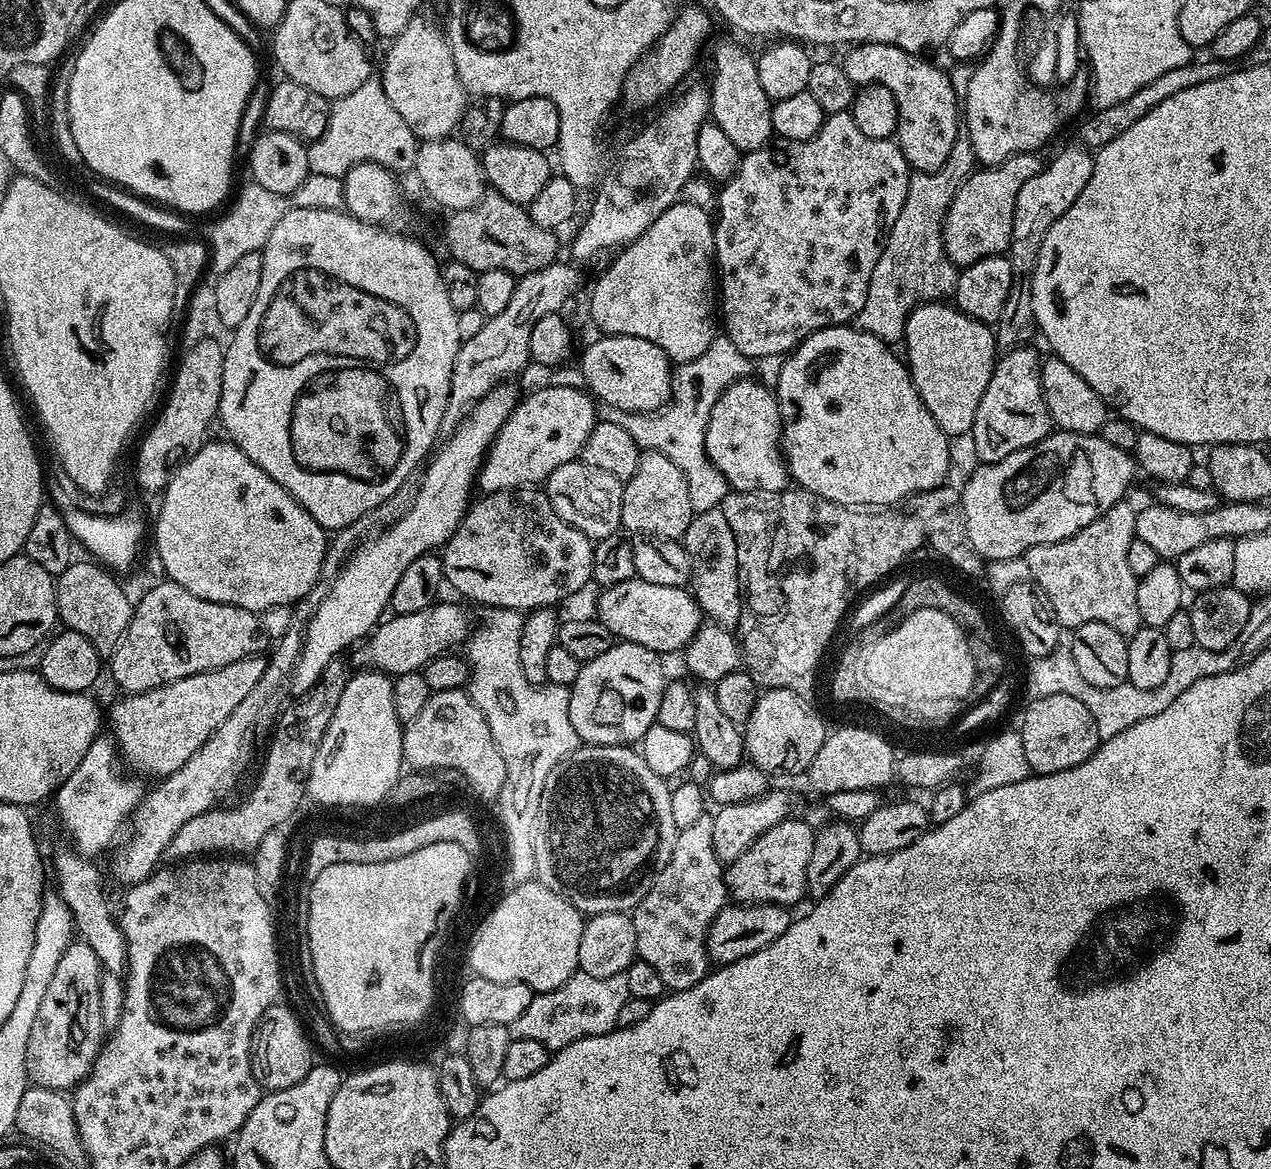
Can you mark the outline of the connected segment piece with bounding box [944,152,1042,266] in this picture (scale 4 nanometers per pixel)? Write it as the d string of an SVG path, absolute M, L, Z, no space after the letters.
M1023 152L1001 164L981 167L973 171L957 190L944 219L944 249L957 266L967 266L987 256L1007 253L1010 234L1014 230L1018 190L1022 190L1022 185L1040 172L1040 158L1037 153Z

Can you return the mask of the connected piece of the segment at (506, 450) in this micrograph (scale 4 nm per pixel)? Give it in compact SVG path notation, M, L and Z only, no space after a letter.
M552 384L549 388L530 393L517 403L488 447L488 455L484 457L478 477L481 493L539 485L547 481L548 475L558 470L558 466L566 466L566 462L583 453L586 438L590 438L598 422L598 404L583 387L580 388Z

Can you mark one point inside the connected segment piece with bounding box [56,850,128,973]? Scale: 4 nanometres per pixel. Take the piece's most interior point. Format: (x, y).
(80, 887)

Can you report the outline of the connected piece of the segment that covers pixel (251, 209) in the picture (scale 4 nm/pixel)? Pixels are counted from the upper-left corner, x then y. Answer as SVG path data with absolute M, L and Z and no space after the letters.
M248 182L238 194L230 210L215 224L208 239L209 271L213 277L221 276L230 270L243 255L260 252L274 226L282 219L288 209L285 197L266 190L254 182Z

